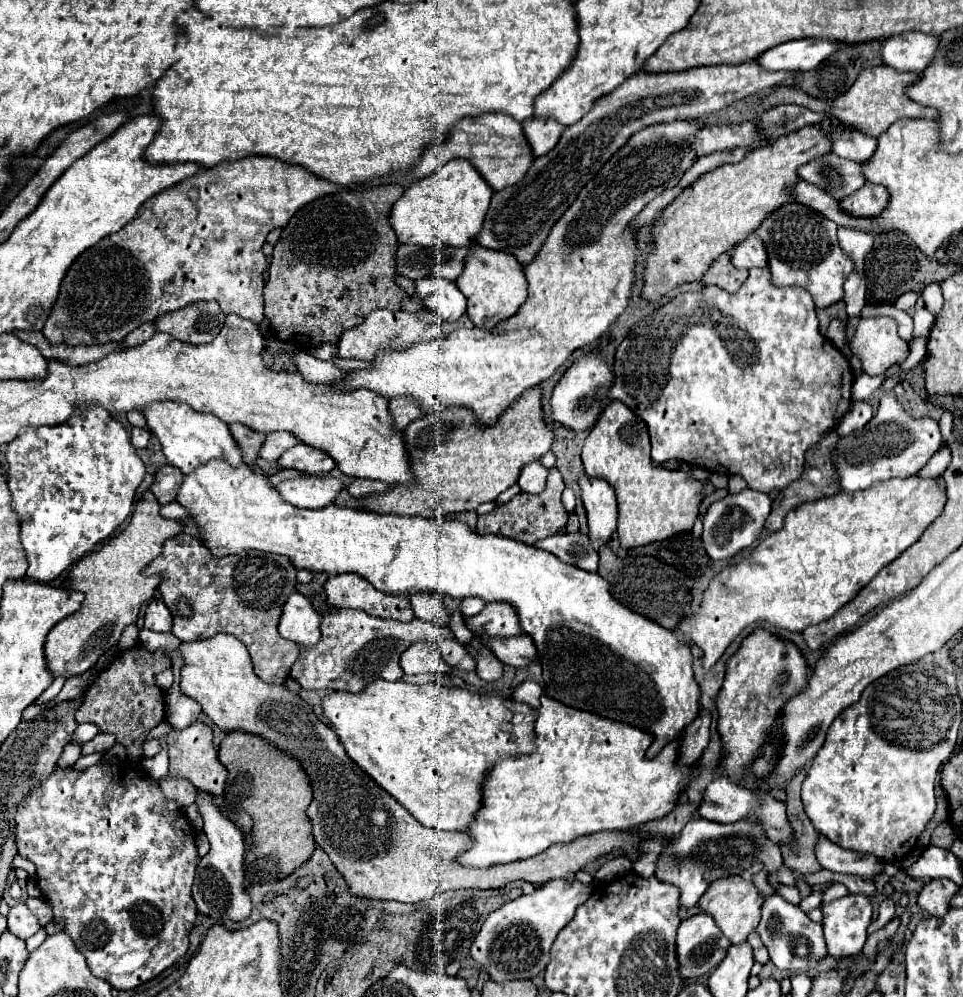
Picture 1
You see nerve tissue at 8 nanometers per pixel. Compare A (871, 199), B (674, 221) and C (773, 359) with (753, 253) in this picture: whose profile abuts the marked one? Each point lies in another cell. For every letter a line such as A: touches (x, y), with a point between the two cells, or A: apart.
A: apart
B: touches (742, 241)
C: touches (757, 267)

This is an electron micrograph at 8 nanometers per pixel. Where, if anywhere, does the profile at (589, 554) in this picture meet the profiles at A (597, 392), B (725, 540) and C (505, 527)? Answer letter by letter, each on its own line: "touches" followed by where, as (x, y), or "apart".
A: apart
B: apart
C: touches (545, 538)

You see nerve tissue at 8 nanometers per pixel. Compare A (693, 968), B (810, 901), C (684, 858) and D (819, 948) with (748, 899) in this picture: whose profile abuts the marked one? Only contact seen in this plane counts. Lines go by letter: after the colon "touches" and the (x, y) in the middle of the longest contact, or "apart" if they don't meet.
A: touches (717, 925)
B: apart
C: touches (720, 878)
D: touches (761, 914)

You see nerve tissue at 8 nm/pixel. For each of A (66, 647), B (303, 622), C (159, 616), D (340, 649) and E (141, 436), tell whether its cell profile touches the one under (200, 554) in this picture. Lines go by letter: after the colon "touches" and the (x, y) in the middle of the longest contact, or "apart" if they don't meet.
A: touches (154, 558)
B: touches (278, 623)
C: touches (169, 611)
D: touches (294, 662)
E: apart

